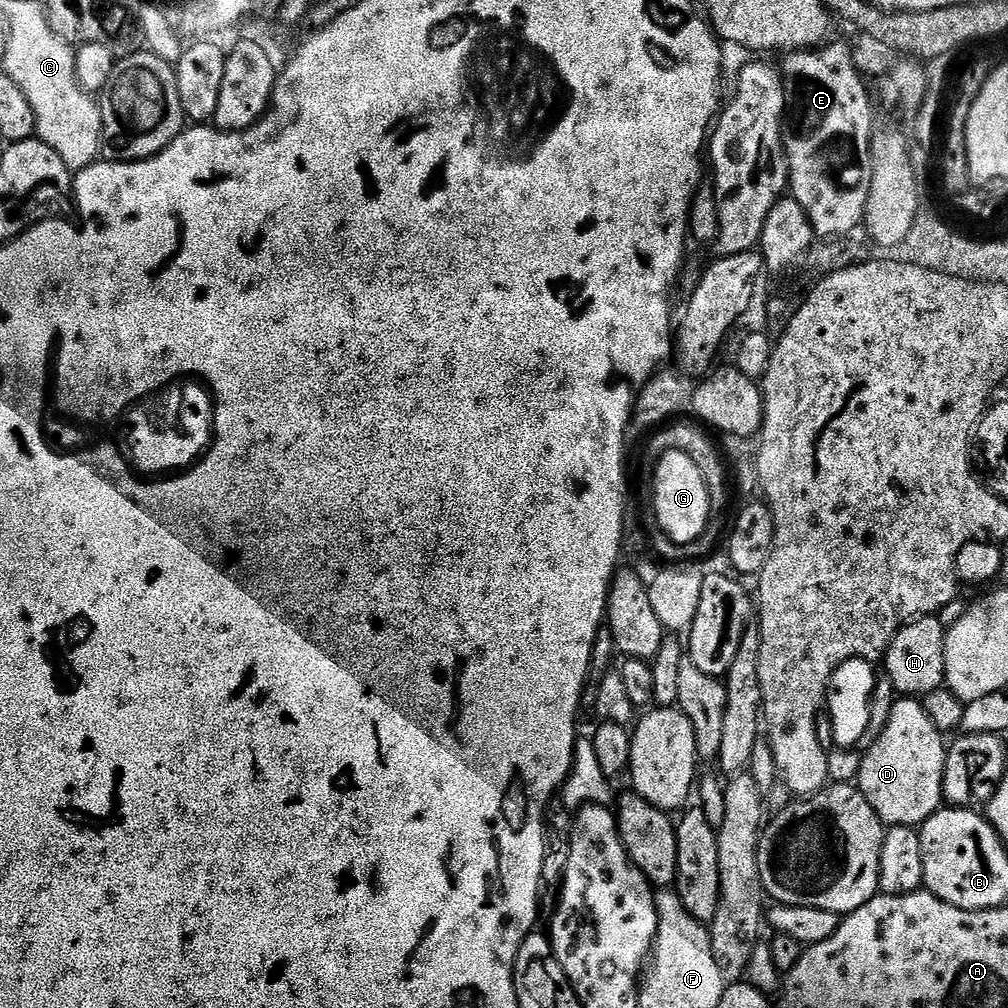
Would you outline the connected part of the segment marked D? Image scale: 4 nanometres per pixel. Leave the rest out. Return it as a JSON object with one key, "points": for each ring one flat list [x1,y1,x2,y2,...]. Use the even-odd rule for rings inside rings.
{"points":[[900,698,890,710,890,722,860,762,858,787,885,825,919,826,941,807,944,791,946,740,930,722,923,703,916,698]]}

